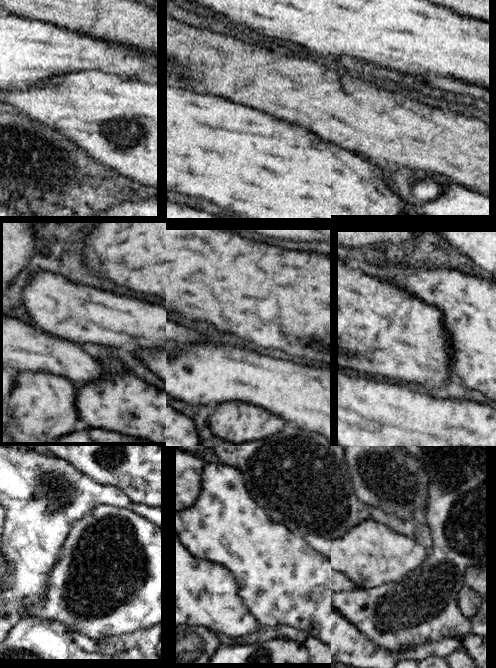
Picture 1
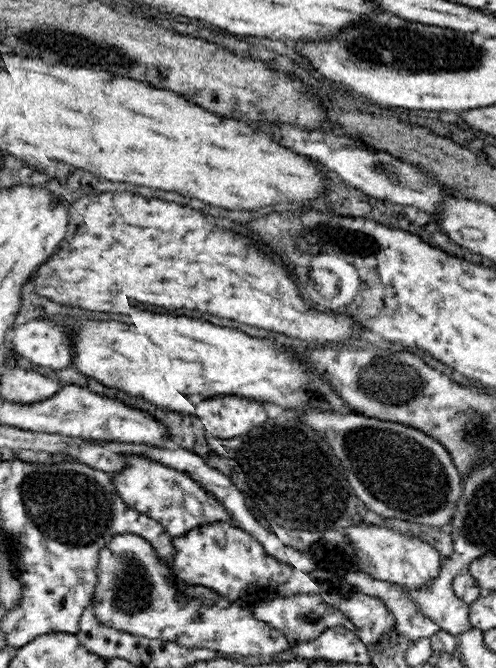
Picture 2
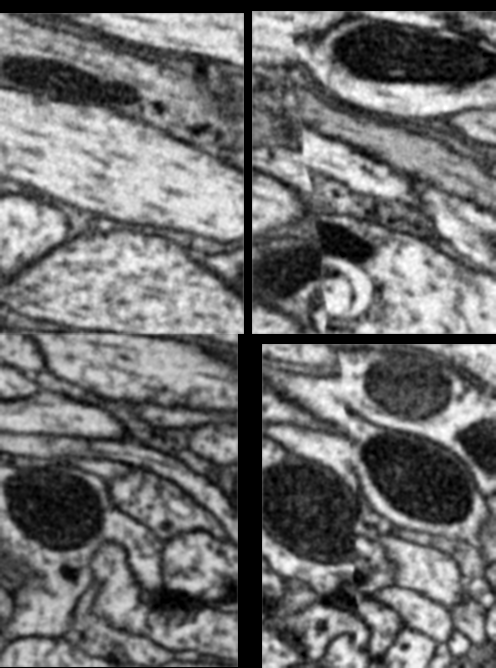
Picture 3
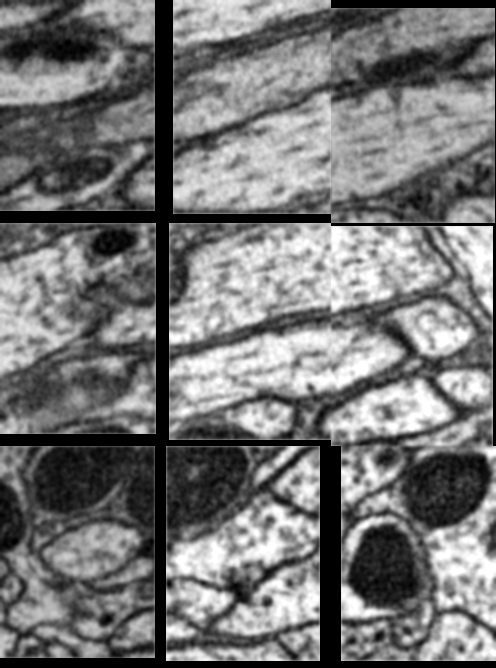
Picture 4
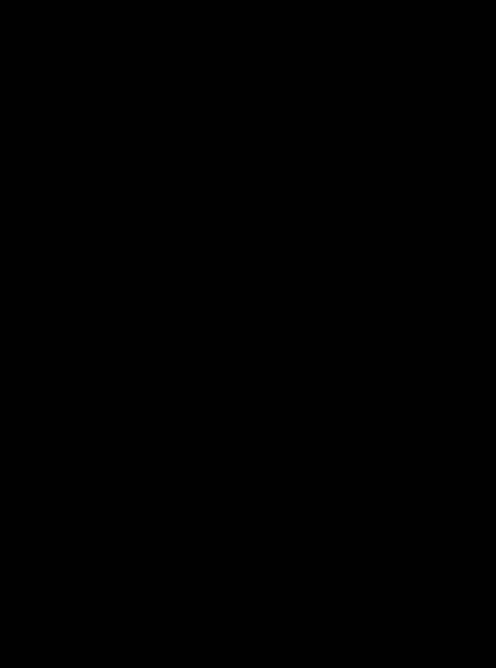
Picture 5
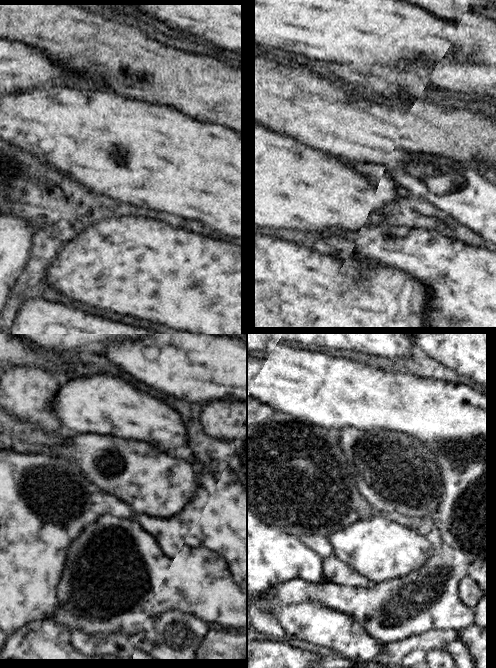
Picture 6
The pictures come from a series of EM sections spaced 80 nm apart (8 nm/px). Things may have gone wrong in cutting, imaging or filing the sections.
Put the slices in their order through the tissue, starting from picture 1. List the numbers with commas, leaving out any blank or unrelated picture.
1, 6, 4, 2, 3

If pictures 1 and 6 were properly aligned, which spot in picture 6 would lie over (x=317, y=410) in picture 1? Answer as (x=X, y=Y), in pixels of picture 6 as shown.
(x=311, y=395)

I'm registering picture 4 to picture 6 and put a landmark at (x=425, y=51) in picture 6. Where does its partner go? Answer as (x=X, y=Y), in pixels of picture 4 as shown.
(x=62, y=39)

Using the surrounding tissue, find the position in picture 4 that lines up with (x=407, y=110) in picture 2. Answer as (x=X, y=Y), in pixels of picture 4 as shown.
(x=71, y=108)

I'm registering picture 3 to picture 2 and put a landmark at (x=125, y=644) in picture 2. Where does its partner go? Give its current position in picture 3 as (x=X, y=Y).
(x=109, y=646)

